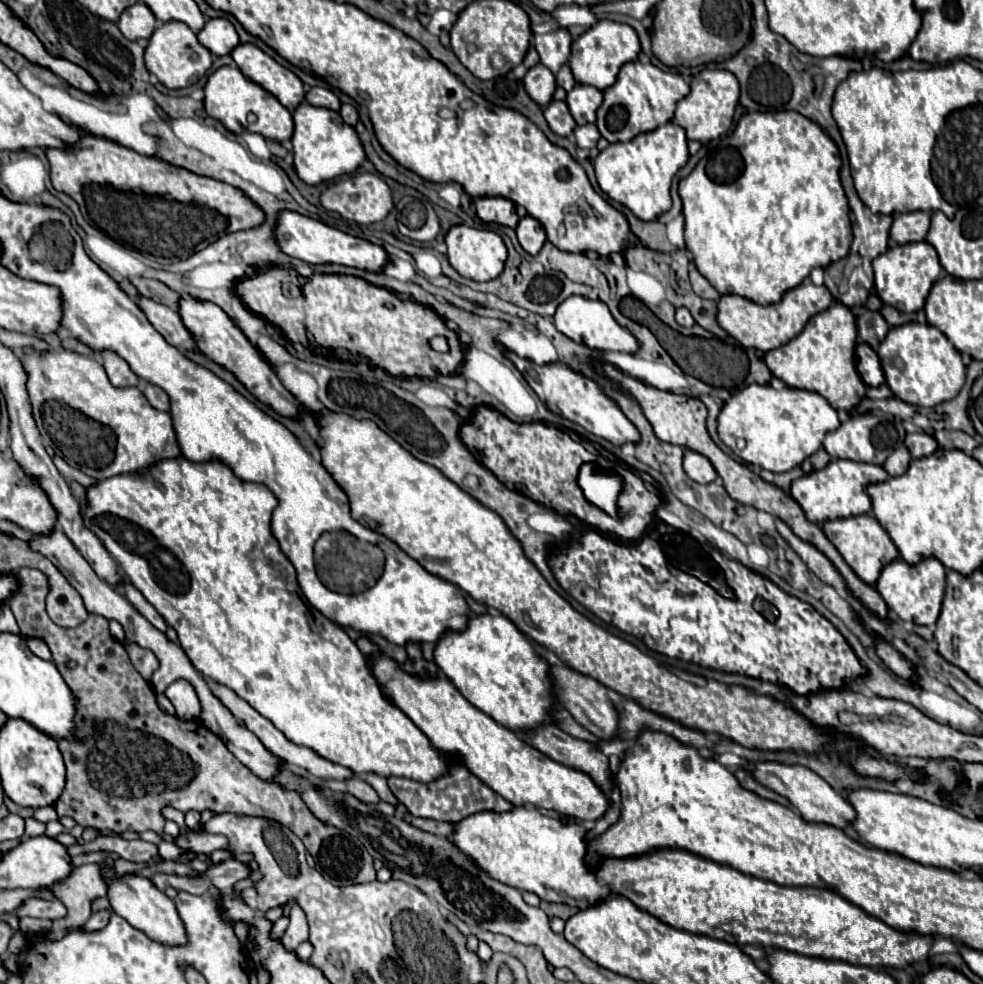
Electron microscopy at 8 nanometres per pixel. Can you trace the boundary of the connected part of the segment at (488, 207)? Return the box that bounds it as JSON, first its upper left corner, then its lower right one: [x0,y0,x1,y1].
[475,197,517,229]

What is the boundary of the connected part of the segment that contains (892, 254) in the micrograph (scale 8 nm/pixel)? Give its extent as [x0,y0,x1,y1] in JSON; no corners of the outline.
[873,241,943,313]

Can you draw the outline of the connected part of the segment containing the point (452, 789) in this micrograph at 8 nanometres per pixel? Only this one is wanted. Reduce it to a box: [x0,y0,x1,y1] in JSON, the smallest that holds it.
[387,759,513,823]

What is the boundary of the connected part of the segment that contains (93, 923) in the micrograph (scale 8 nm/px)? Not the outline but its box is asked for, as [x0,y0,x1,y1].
[83,909,111,931]

